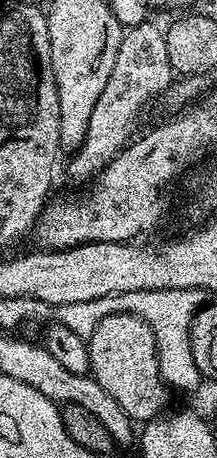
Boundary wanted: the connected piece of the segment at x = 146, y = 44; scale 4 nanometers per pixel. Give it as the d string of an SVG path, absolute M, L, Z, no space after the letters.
M152 21L125 28L120 41L120 53L116 53L116 65L112 65L112 77L108 77L108 85L104 85L104 93L100 93L96 109L92 109L88 133L84 133L84 141L69 156L71 177L90 181L108 166L135 138L139 130L138 122L146 106L153 99L160 98L165 91L167 94L175 79L176 72L168 61L165 30L161 26L158 28Z

